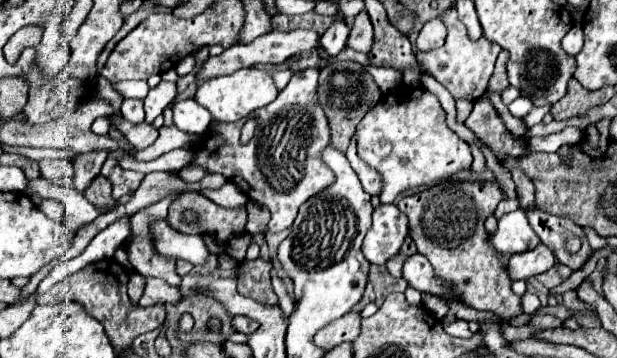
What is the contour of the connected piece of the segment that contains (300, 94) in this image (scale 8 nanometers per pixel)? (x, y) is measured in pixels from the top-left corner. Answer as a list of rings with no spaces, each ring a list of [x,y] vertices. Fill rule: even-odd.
[[[318,68],[296,72],[288,86],[278,92],[274,102],[254,112],[260,116],[260,126],[256,128],[258,134],[248,144],[240,144],[240,128],[244,126],[244,120],[240,120],[236,124],[218,124],[216,130],[208,132],[208,138],[196,146],[198,154],[192,164],[198,164],[208,172],[224,174],[230,182],[238,184],[250,200],[270,208],[270,232],[290,228],[298,216],[300,204],[334,182],[334,174],[320,160],[322,148],[330,142],[330,130],[318,104],[316,84]]]

